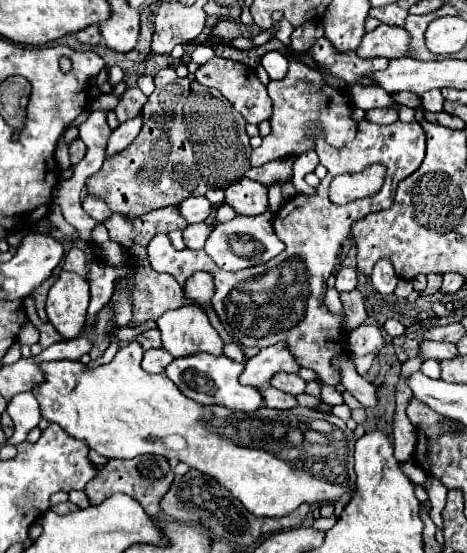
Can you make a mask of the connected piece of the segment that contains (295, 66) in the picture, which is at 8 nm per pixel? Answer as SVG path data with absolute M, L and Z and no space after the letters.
M297 57L289 59L289 71L283 79L269 81L267 91L273 99L271 133L263 137L263 143L259 147L251 151L251 167L261 167L273 159L301 155L308 150L314 150L313 139L308 138L303 129L309 121L319 121L325 129L327 141L335 147L341 147L355 137L357 121L353 119L353 106L349 94L345 90L330 86L317 69L305 65Z

